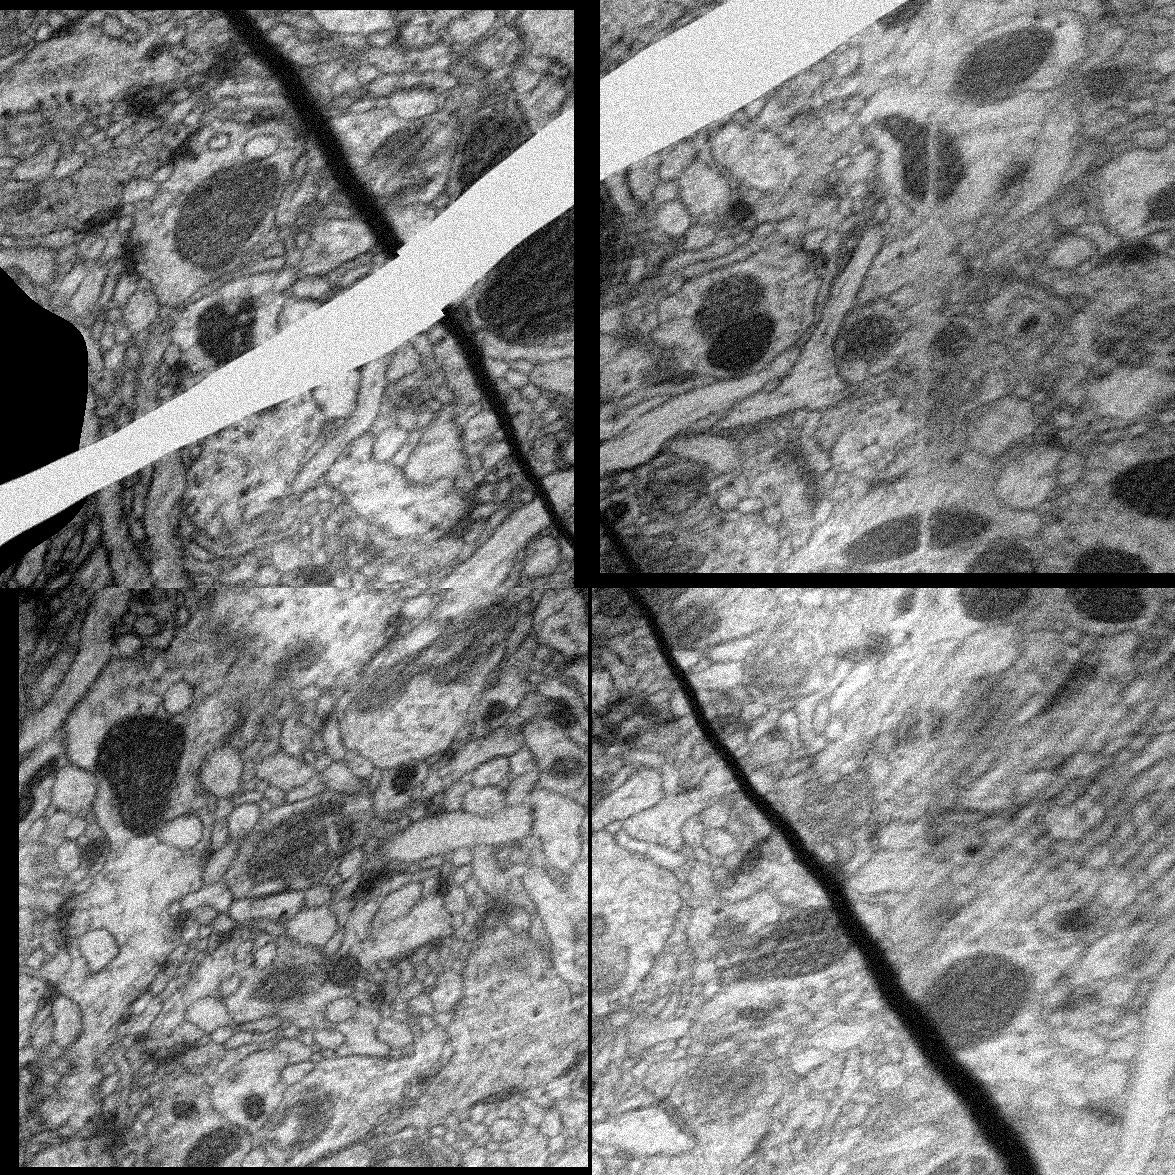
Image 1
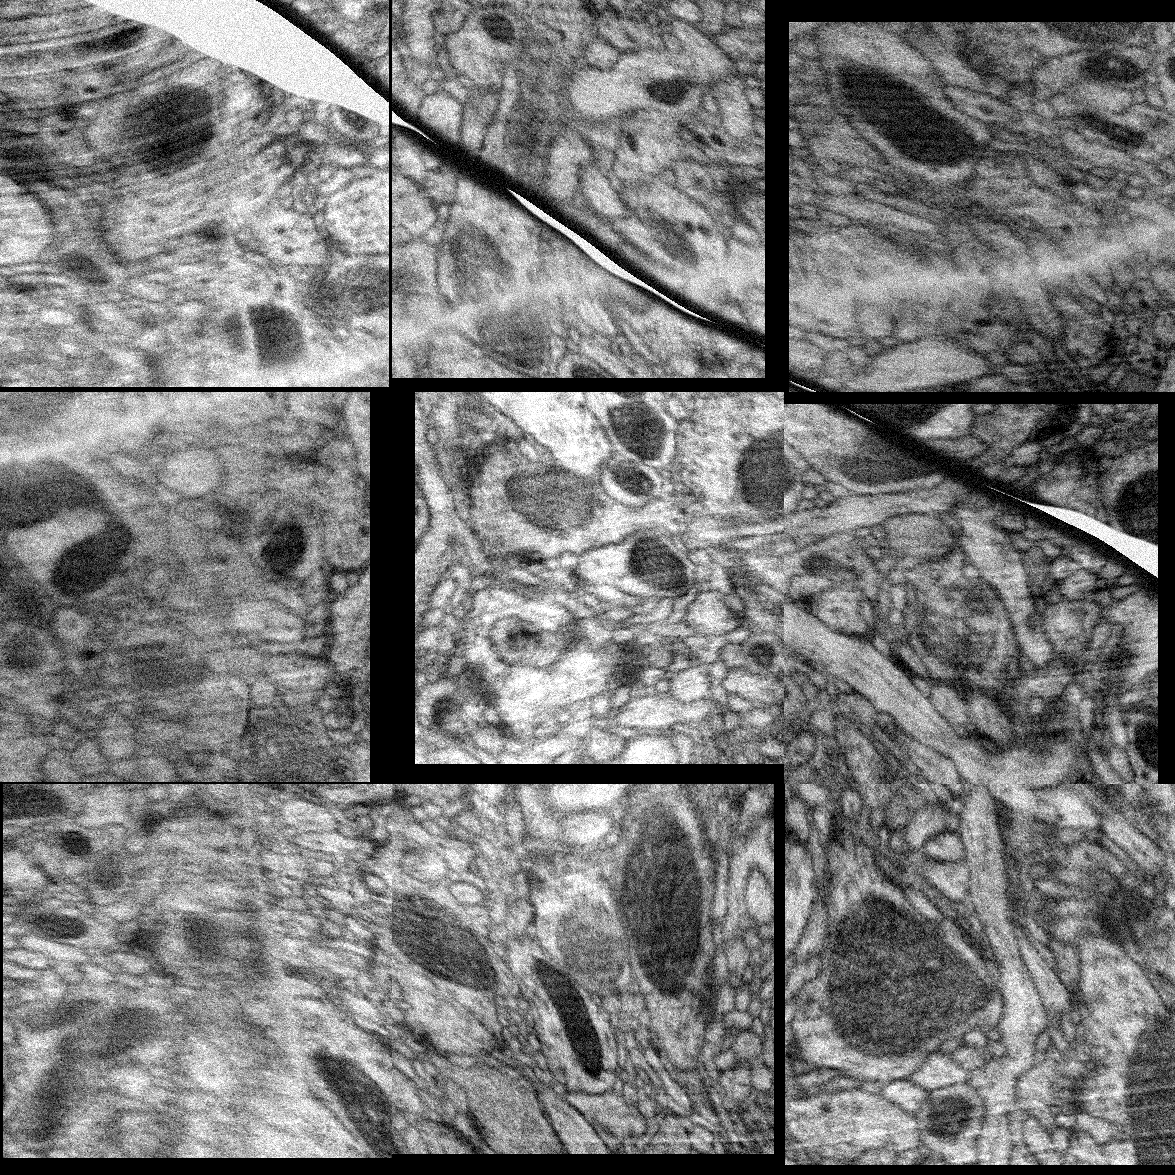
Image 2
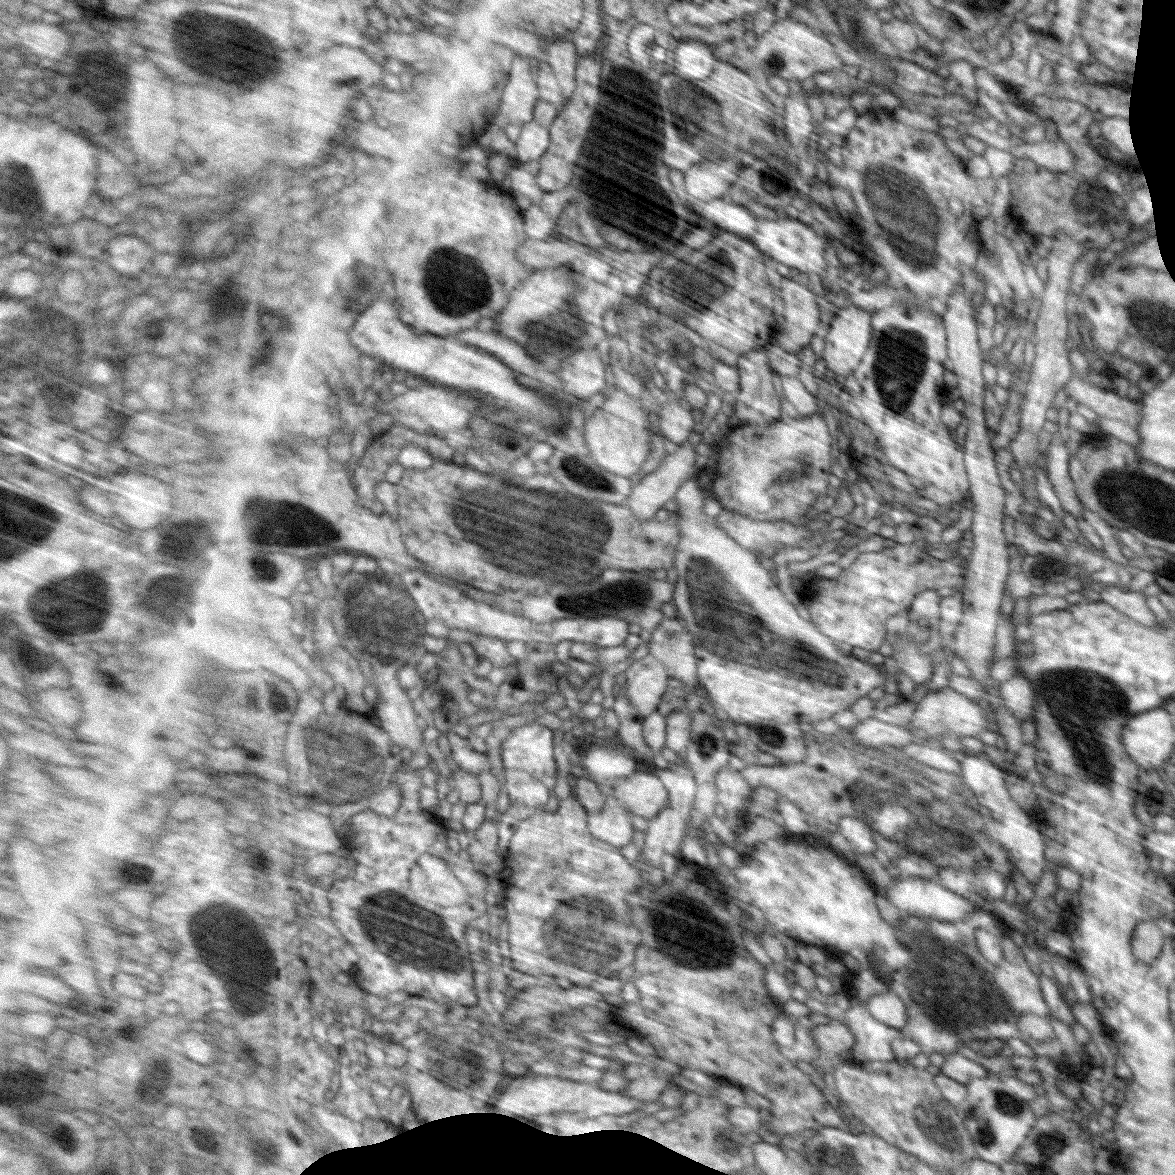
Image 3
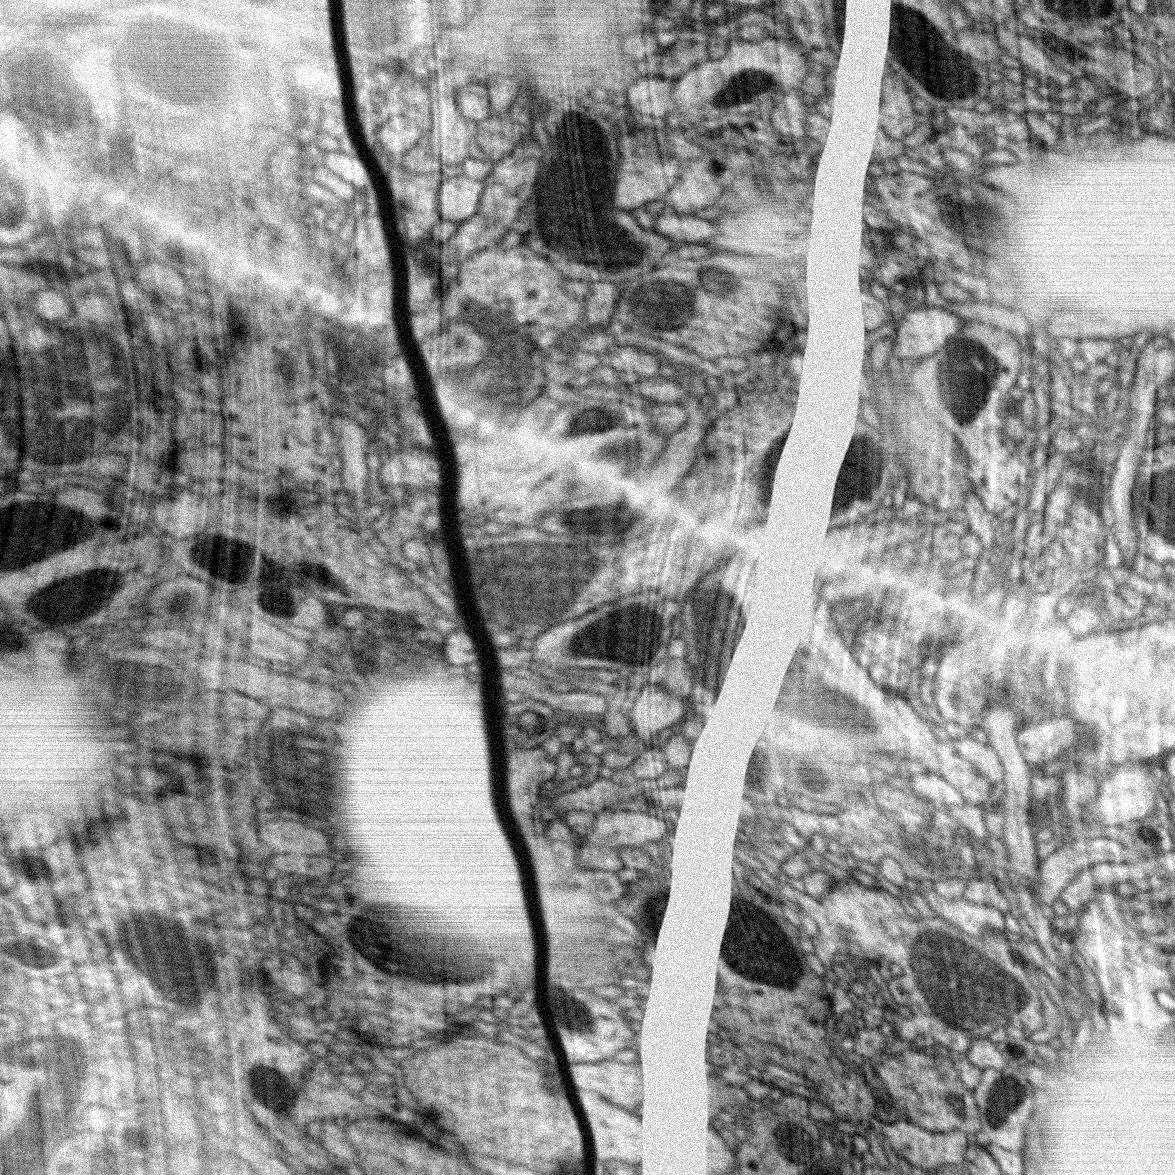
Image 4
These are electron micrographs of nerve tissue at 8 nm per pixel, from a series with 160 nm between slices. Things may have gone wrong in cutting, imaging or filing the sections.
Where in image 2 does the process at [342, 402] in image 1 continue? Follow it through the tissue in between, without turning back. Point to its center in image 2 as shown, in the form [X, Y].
[935, 363]

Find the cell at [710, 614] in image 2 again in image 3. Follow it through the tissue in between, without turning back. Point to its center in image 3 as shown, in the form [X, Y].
[647, 684]

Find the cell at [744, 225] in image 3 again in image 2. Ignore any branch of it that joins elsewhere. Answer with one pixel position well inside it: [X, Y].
[602, 197]

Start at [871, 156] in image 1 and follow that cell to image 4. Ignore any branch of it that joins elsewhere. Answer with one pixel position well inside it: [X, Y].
[354, 170]

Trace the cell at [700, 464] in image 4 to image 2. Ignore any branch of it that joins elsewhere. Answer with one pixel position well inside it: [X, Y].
[752, 460]

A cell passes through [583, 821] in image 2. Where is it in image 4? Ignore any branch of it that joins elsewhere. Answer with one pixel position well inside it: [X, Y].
[605, 859]

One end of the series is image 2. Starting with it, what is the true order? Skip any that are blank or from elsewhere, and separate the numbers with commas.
2, 4, 3, 1

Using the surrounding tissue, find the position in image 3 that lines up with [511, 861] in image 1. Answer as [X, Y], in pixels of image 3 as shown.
[675, 835]

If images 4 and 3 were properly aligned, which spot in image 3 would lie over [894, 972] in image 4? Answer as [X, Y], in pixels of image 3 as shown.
[858, 966]

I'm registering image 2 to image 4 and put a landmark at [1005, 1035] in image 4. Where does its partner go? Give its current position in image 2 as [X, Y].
[963, 1045]

